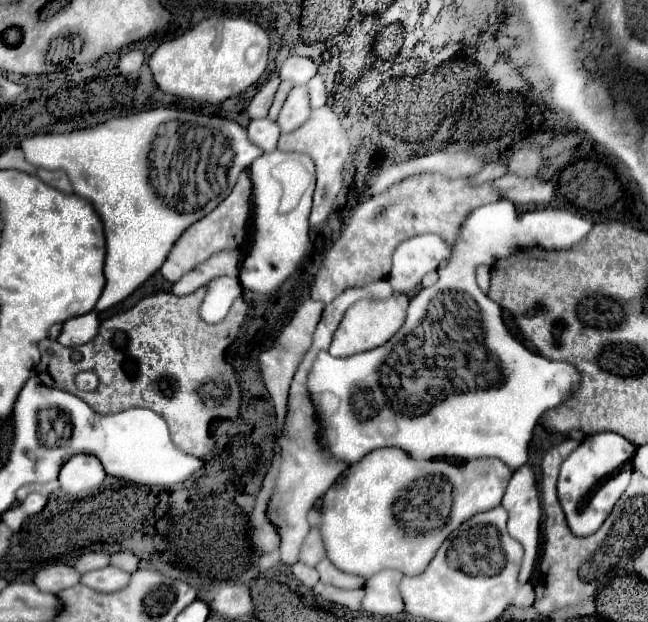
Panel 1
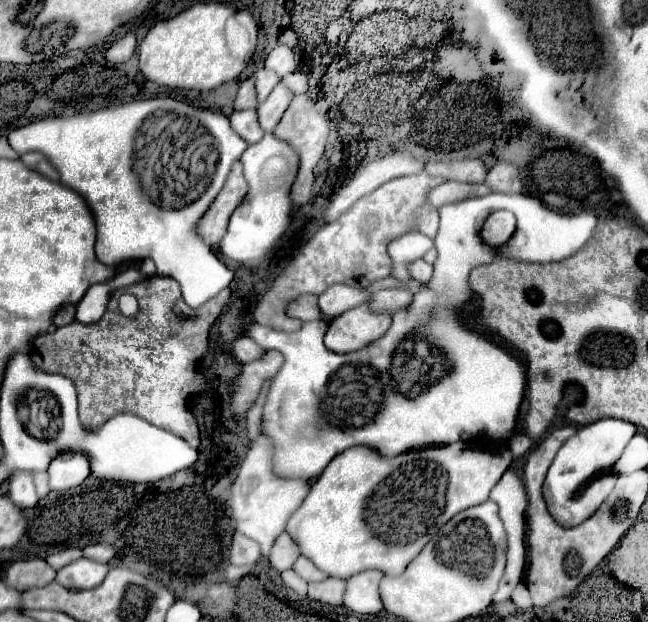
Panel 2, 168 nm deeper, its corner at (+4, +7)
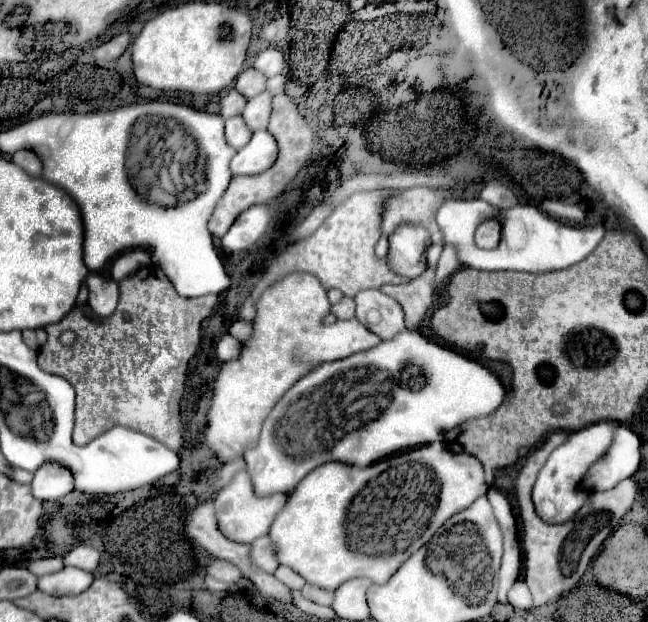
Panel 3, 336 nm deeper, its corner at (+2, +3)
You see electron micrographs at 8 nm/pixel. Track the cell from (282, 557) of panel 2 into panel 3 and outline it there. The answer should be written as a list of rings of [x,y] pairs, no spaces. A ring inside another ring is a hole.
[[[264,536],[264,538],[260,538],[252,544],[252,554],[250,556],[252,556],[252,562],[266,572],[274,572],[280,566],[278,558],[274,556],[274,546],[270,544],[268,536]]]

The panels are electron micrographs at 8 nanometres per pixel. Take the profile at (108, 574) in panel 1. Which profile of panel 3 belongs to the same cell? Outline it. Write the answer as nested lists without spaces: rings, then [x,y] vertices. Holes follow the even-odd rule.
[[[66,566],[60,572],[42,576],[38,580],[38,588],[52,596],[74,596],[90,588],[92,582],[94,582],[94,574]]]

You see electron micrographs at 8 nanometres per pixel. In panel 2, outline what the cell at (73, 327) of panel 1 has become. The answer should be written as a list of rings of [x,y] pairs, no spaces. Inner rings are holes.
[[[94,284],[88,288],[84,298],[78,302],[76,320],[82,324],[90,324],[100,320],[100,316],[106,312],[110,300],[110,286],[108,284]]]

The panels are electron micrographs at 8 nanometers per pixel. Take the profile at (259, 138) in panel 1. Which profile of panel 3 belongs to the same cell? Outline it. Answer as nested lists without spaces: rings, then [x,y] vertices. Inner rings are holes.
[[[234,116],[226,120],[226,140],[230,146],[240,150],[250,142],[250,136],[252,136],[252,130],[246,126],[242,116]]]

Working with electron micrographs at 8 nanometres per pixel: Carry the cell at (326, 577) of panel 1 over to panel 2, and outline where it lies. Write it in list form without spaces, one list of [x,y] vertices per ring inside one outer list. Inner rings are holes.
[[[298,558],[292,568],[294,568],[294,572],[298,572],[298,576],[302,576],[306,582],[324,580],[324,574],[322,574],[320,570],[316,570],[316,568],[312,566],[312,562],[306,560],[306,558]]]

